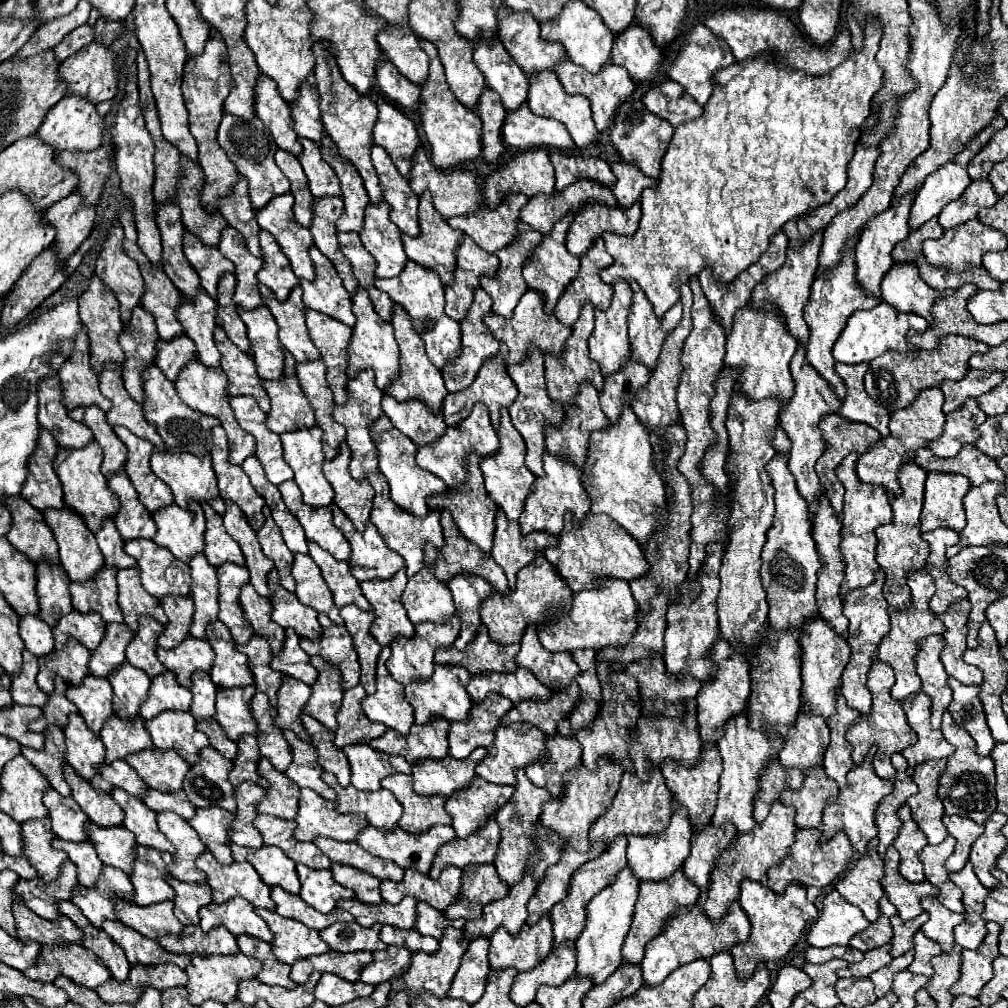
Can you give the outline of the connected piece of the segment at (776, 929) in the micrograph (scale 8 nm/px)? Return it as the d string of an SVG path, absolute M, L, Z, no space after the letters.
M744 878L740 884L740 906L746 910L752 930L746 942L734 944L730 948L730 954L734 958L734 968L738 978L750 978L758 966L758 962L768 960L780 960L784 958L792 946L798 942L800 934L806 930L808 924L812 924L818 916L818 910L812 902L806 898L806 888L802 884L790 884L782 894L772 892L762 882L754 882Z

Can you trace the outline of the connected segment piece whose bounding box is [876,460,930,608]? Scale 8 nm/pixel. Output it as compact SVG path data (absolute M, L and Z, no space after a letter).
M912 460L904 466L900 466L900 488L902 494L896 496L890 506L892 506L892 522L882 524L876 528L876 562L880 568L886 572L886 582L884 582L884 598L892 608L908 606L910 602L910 590L906 586L906 574L908 570L920 570L926 566L926 556L928 556L928 544L920 538L920 510L922 510L922 496L924 496L924 482L926 482L926 472Z

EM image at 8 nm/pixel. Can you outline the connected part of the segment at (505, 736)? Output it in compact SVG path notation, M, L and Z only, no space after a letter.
M512 722L508 726L496 726L494 732L496 732L496 738L492 742L492 748L488 750L486 758L482 758L476 764L476 774L492 784L514 786L514 782L516 782L514 770L516 768L526 768L530 762L540 760L542 756L548 754L544 748L544 734L540 732L540 728L536 728L528 722Z

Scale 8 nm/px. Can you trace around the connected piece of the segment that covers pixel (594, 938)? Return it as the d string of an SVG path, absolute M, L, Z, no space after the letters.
M630 866L622 868L614 880L614 884L606 886L602 892L598 892L586 906L586 926L582 934L576 940L576 952L578 952L578 968L576 972L580 976L590 976L594 984L604 982L622 962L622 944L630 930L632 916L634 916L634 904L638 898L638 884L634 872Z

